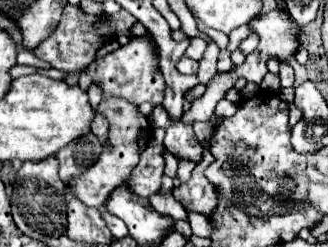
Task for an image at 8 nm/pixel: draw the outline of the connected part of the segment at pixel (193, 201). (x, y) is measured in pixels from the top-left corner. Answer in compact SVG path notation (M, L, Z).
M203 149L202 160L196 164L194 172L192 172L192 178L178 186L178 188L172 188L172 196L188 210L192 212L198 212L198 214L204 214L204 216L210 216L214 214L214 208L218 204L216 200L216 188L206 180L204 176L204 170L206 166L212 164L214 156Z

